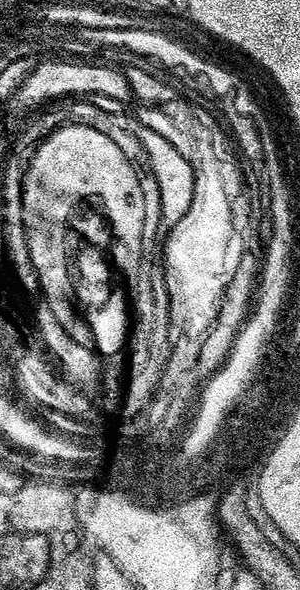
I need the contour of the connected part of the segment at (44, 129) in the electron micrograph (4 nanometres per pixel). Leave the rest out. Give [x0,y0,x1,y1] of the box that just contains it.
[16,98,159,195]

